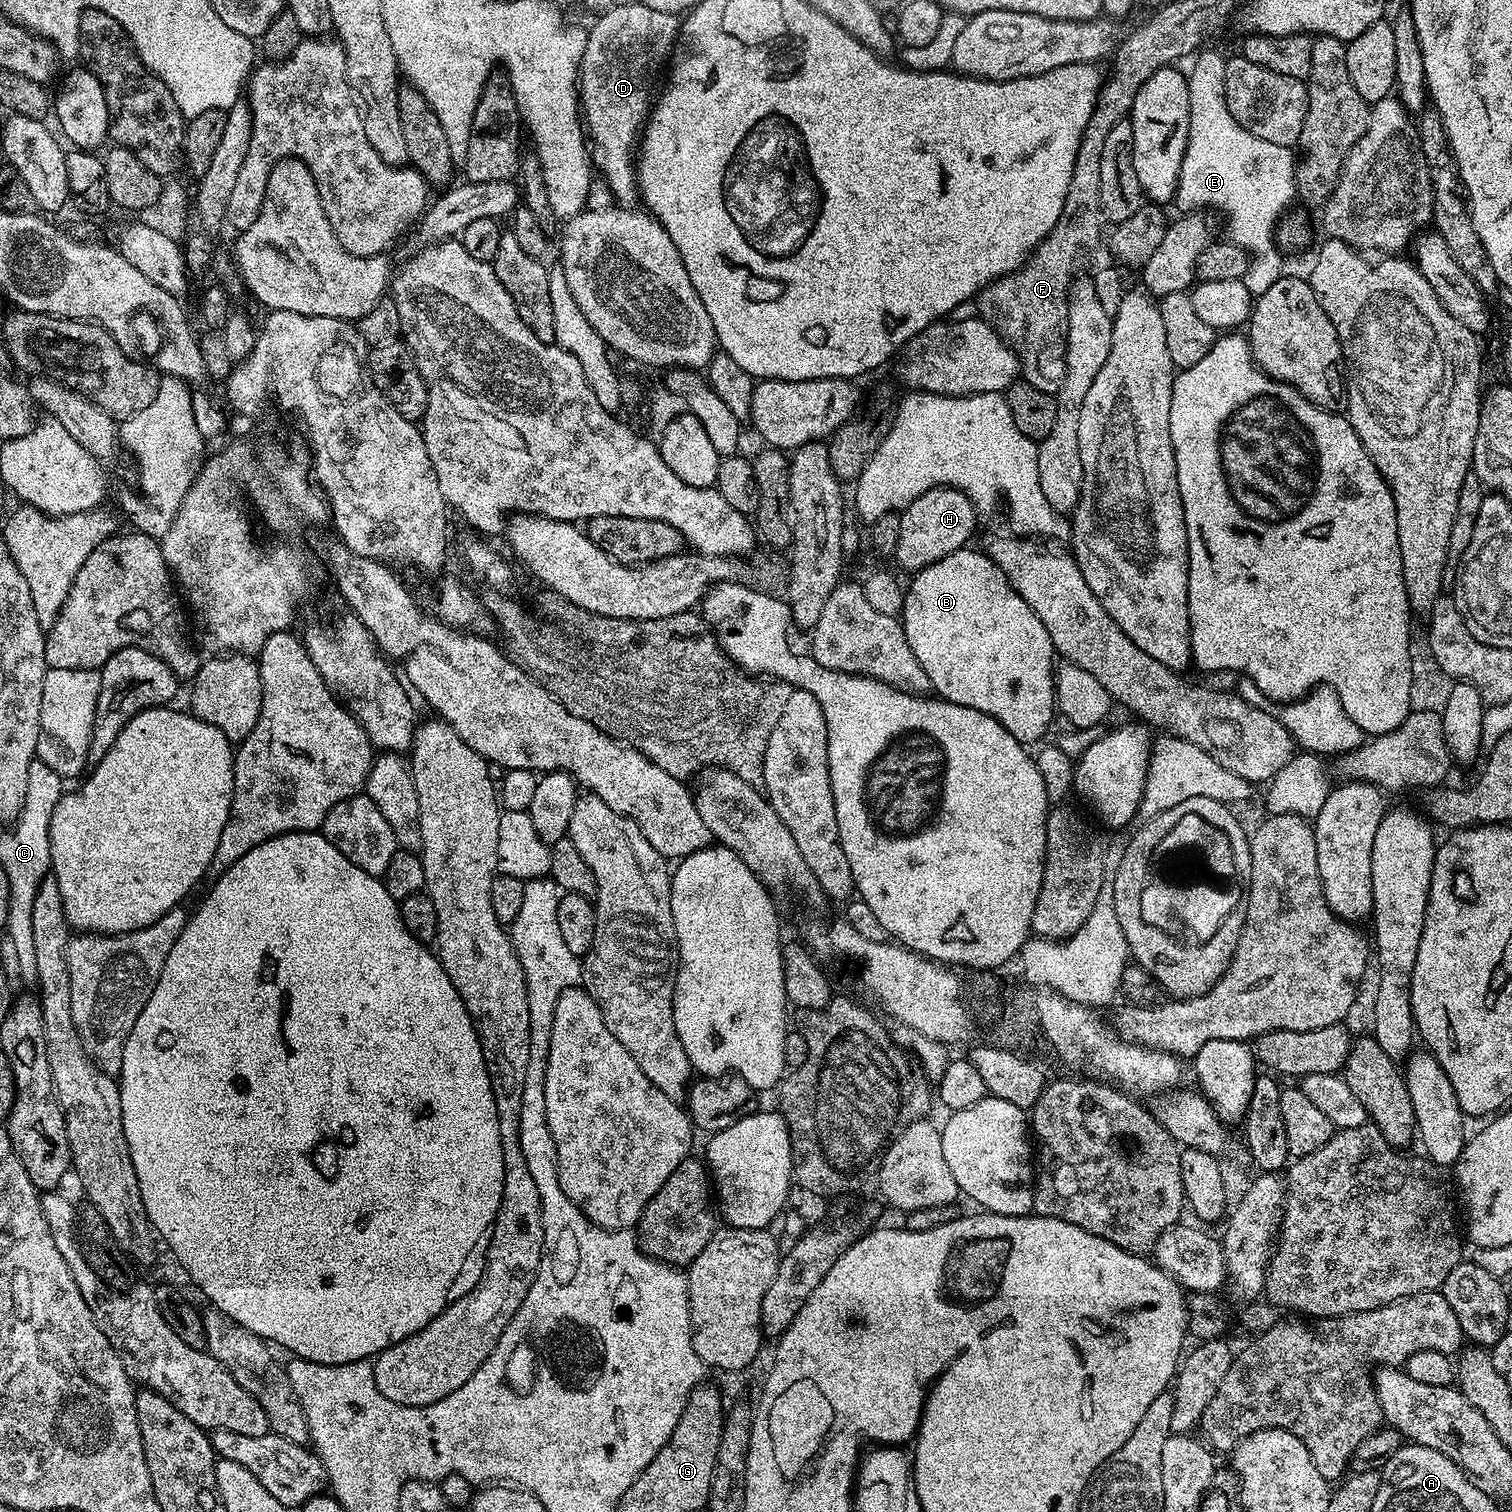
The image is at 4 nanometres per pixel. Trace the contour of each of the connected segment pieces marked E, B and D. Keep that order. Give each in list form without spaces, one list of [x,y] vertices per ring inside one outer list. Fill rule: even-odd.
[[[1201,51],[1191,61],[1192,69],[1186,72],[1190,134],[1174,200],[1185,204],[1188,210],[1217,208],[1224,212],[1228,219],[1227,239],[1245,248],[1250,257],[1243,281],[1253,297],[1258,297],[1270,290],[1285,271],[1276,243],[1276,225],[1297,195],[1297,157],[1292,148],[1266,142],[1266,138],[1258,138],[1234,122],[1224,93],[1228,60],[1208,51]]]
[[[965,546],[959,548],[954,554],[946,554],[946,558],[926,566],[909,580],[912,581],[907,581],[904,608],[900,611],[898,619],[904,625],[906,642],[910,642],[910,650],[914,650],[914,658],[918,658],[922,670],[926,670],[926,678],[930,678],[932,692],[941,700],[949,700],[958,706],[970,706],[974,710],[982,710],[982,714],[1006,726],[1006,730],[1010,730],[1010,734],[1014,734],[1014,738],[1025,746],[1032,746],[1035,740],[1042,739],[1052,724],[1052,715],[1055,717],[1058,712],[1054,661],[1052,662],[1054,649],[1050,642],[1050,634],[1046,634],[1046,626],[1042,626],[1042,618],[1038,618],[1038,614],[1034,614],[1034,610],[1030,610],[1028,603],[1016,593],[1006,574],[1002,574],[1002,570],[998,570],[995,562],[983,551],[975,552],[972,546]]]
[[[630,2],[624,3],[622,6],[616,6],[614,8],[607,8],[605,12],[599,13],[595,17],[596,20],[592,24],[592,28],[587,29],[588,37],[586,38],[586,50],[582,54],[582,62],[580,63],[580,78],[578,81],[578,95],[580,98],[580,106],[582,109],[582,120],[586,125],[586,136],[590,141],[590,159],[594,165],[595,171],[604,175],[604,180],[608,183],[608,188],[612,191],[612,196],[617,205],[622,208],[633,207],[634,202],[640,200],[640,185],[636,182],[636,160],[634,159],[634,153],[638,148],[638,141],[643,133],[644,125],[648,118],[648,113],[652,111],[654,103],[654,92],[652,96],[652,76],[656,76],[662,69],[669,63],[672,55],[672,48],[676,44],[676,36],[680,33],[680,26],[682,23],[681,17],[675,12],[662,12],[660,10],[650,10],[646,6],[634,6]]]

